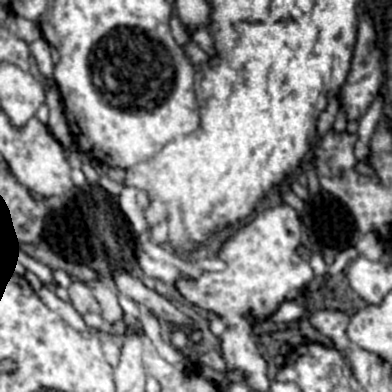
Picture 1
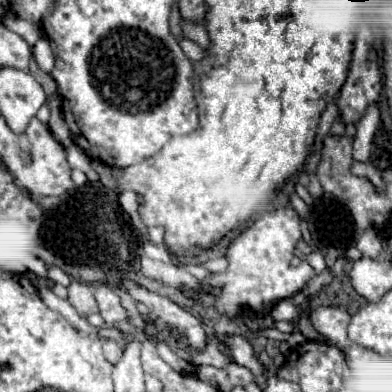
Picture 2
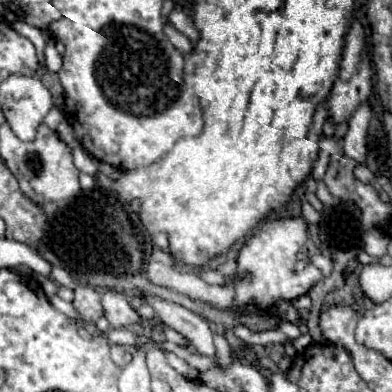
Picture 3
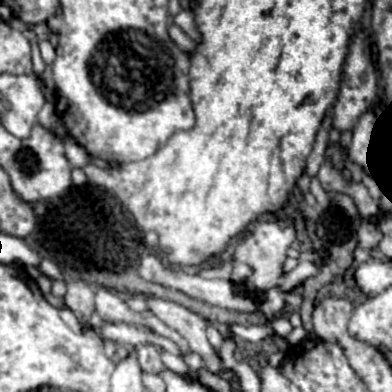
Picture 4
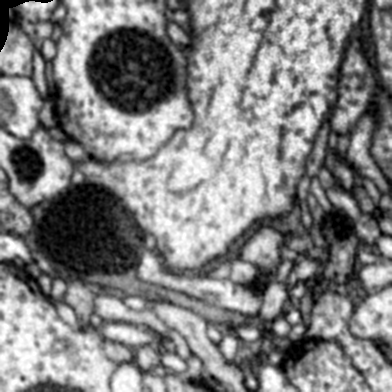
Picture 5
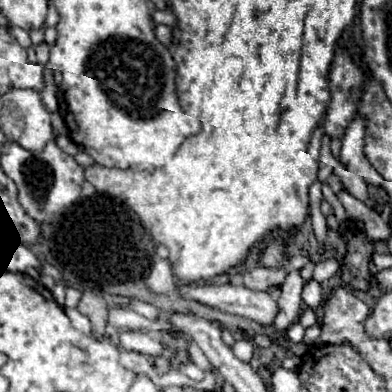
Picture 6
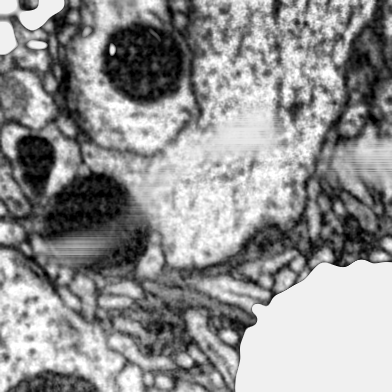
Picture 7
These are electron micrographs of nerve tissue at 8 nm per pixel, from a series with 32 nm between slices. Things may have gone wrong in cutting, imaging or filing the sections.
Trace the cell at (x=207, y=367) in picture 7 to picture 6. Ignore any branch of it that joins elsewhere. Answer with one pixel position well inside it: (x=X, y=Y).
(x=197, y=356)

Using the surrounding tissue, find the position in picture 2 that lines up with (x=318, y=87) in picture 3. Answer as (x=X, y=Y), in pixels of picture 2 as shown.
(x=325, y=91)

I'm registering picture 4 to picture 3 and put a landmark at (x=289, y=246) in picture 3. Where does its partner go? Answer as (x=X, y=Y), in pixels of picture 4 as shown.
(x=282, y=242)

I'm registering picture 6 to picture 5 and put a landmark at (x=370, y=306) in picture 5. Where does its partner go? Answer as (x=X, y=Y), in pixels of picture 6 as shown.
(x=384, y=309)

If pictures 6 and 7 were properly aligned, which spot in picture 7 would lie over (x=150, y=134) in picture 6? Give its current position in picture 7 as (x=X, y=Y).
(x=150, y=118)

